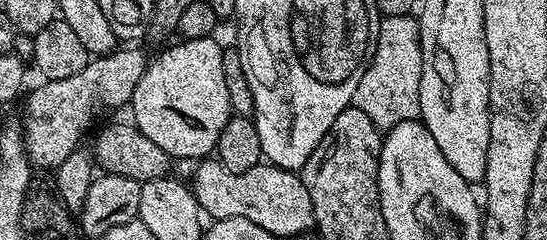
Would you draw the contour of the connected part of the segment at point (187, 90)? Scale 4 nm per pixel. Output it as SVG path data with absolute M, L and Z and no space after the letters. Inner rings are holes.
M215 37L177 41L177 46L149 61L142 80L134 88L131 121L173 160L209 157L215 151L218 136L222 136L222 128L233 117L226 76L222 76L225 47L216 41Z

